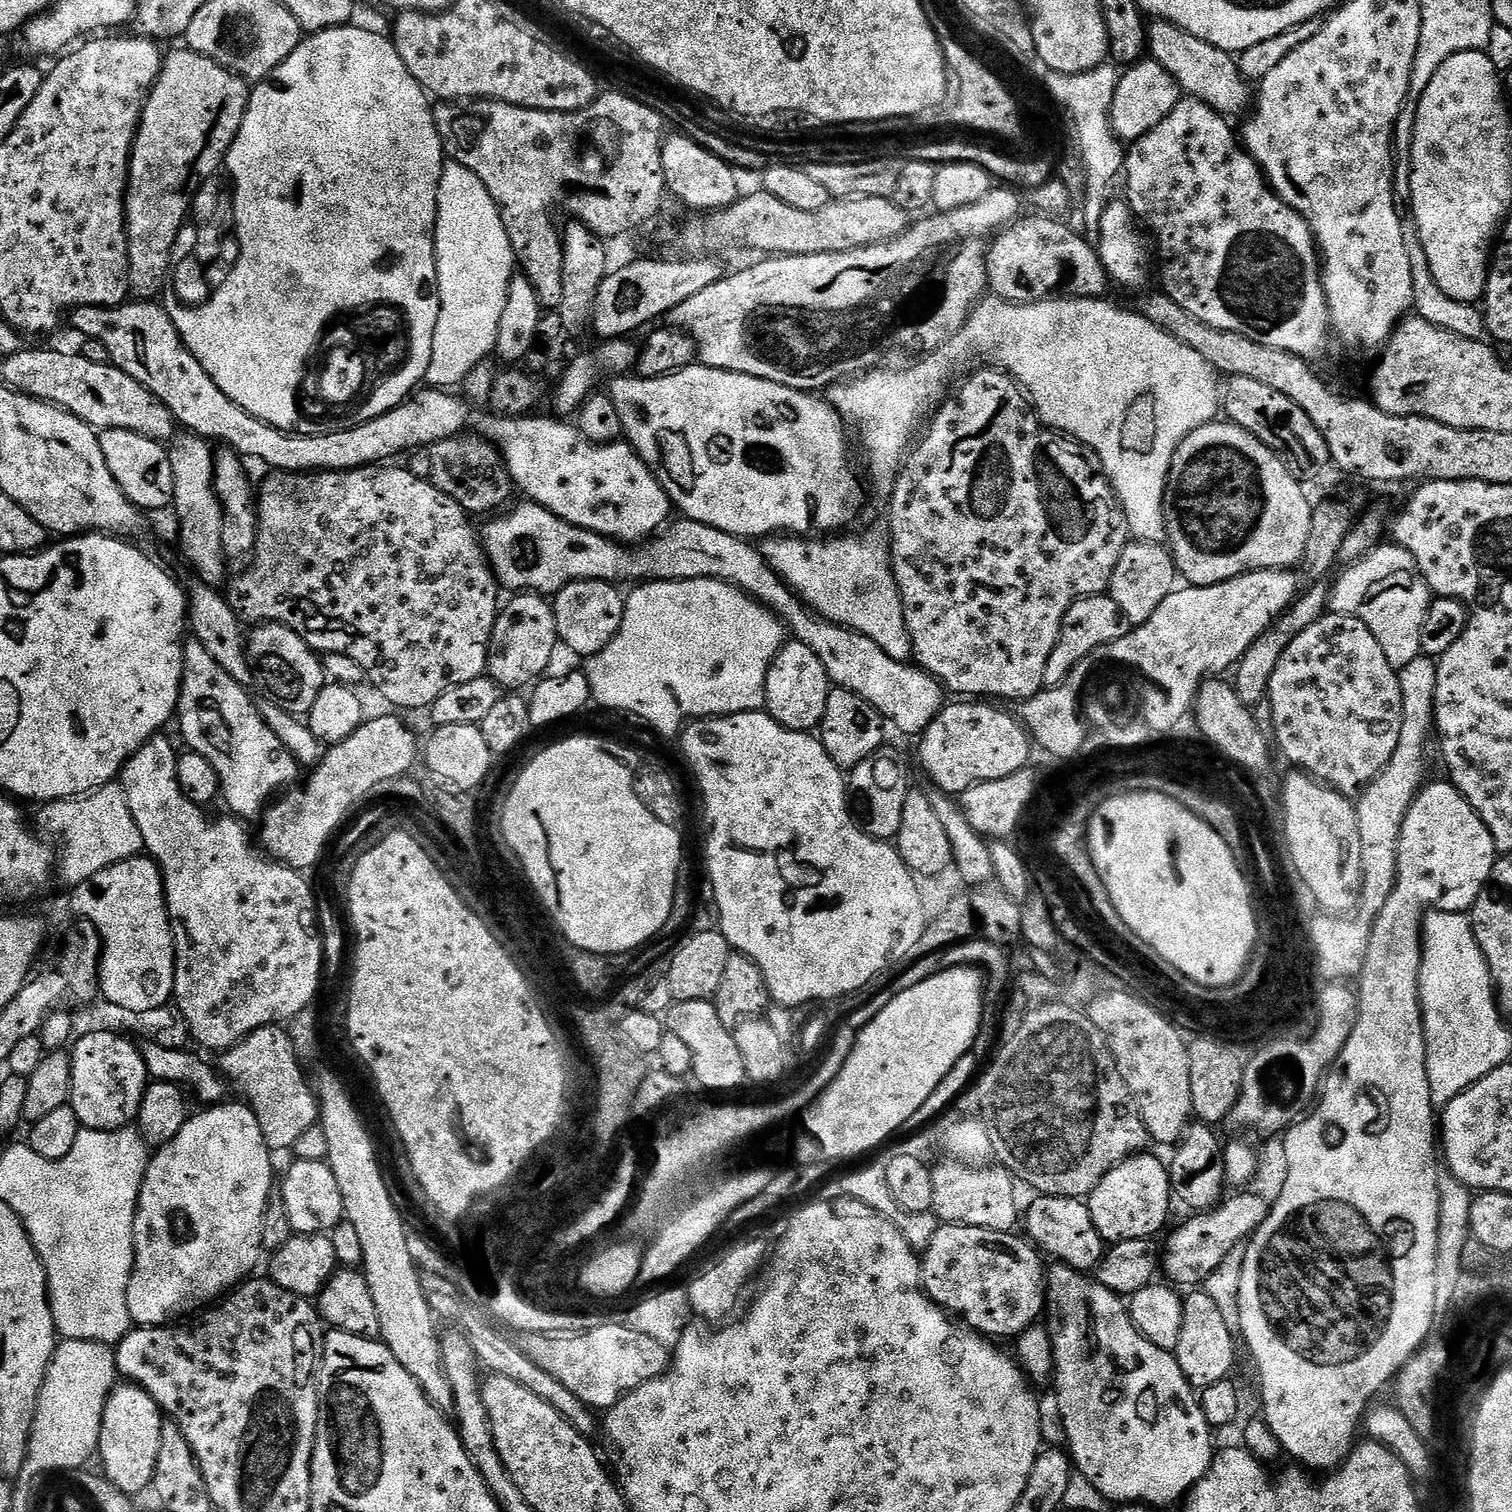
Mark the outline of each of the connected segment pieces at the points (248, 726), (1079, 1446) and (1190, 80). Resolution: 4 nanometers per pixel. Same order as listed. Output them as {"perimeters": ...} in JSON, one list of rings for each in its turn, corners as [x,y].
{"perimeters":[[[[192,638],[185,643],[184,677],[175,715],[178,724],[180,720],[180,736],[188,743],[185,745],[191,751],[202,754],[202,758],[206,758],[206,762],[210,762],[210,766],[218,770],[220,796],[228,803],[227,811],[244,822],[252,819],[255,821],[269,807],[273,799],[271,796],[275,792],[280,792],[287,784],[295,782],[298,771],[296,759],[290,754],[290,750],[286,750],[286,746],[282,746],[282,742],[278,742],[278,734],[270,730],[270,726],[264,721],[264,715],[260,713],[257,701],[248,697],[248,691],[245,685],[230,678],[230,674],[226,674],[226,670],[222,670],[222,666],[214,662],[210,650],[206,650],[200,640]]],[[[1056,1262],[1047,1269],[1046,1320],[1047,1316],[1056,1363],[1056,1408],[1068,1435],[1066,1448],[1075,1471],[1090,1478],[1116,1506],[1147,1504],[1156,1510],[1167,1504],[1179,1505],[1210,1470],[1214,1429],[1206,1422],[1197,1393],[1182,1374],[1175,1355],[1154,1346],[1132,1325],[1128,1305],[1121,1297],[1068,1264]]],[[[1153,19],[1148,24],[1146,52],[1175,78],[1185,97],[1206,102],[1206,106],[1225,118],[1238,115],[1244,107],[1247,109],[1253,103],[1253,89],[1248,89],[1251,88],[1250,81],[1240,73],[1233,53],[1210,46],[1210,42],[1202,42],[1202,38],[1194,38],[1194,34],[1179,28],[1171,20]]]]}

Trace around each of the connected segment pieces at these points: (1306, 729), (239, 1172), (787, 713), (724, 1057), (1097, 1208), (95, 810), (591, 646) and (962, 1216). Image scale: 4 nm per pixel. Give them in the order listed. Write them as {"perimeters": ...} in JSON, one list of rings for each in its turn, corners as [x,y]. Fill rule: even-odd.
{"perimeters":[[[[1333,611],[1331,614],[1322,615],[1312,626],[1306,627],[1297,634],[1282,654],[1277,668],[1270,678],[1267,698],[1273,707],[1274,730],[1276,731],[1275,747],[1292,763],[1293,769],[1307,772],[1320,783],[1333,788],[1335,792],[1341,792],[1343,796],[1352,798],[1367,788],[1368,783],[1394,758],[1394,749],[1398,747],[1398,738],[1402,734],[1402,686],[1400,685],[1400,674],[1398,669],[1386,662],[1386,654],[1382,654],[1382,646],[1378,646],[1378,638],[1358,618],[1350,618],[1342,613]]],[[[221,1102],[205,1107],[204,1112],[189,1115],[182,1130],[168,1144],[161,1144],[155,1149],[154,1155],[148,1161],[148,1169],[140,1187],[140,1197],[136,1203],[134,1218],[134,1250],[136,1257],[132,1263],[132,1277],[128,1283],[126,1302],[132,1315],[132,1323],[136,1326],[168,1326],[181,1318],[188,1318],[191,1312],[199,1313],[207,1309],[213,1302],[219,1301],[225,1294],[233,1291],[241,1282],[249,1279],[256,1268],[256,1263],[262,1257],[262,1222],[268,1209],[268,1199],[274,1190],[272,1184],[272,1156],[262,1134],[262,1126],[258,1126],[258,1118],[252,1113],[247,1103],[228,1104]]],[[[792,640],[781,648],[766,674],[764,708],[782,727],[812,734],[819,729],[826,714],[833,687],[832,679],[826,674],[826,666],[822,666],[822,658],[818,658],[810,646],[802,646],[802,642]]],[[[678,1000],[672,1004],[666,1013],[666,1028],[674,1038],[679,1038],[690,1050],[692,1072],[702,1082],[704,1090],[713,1088],[716,1092],[728,1092],[740,1083],[745,1083],[744,1063],[742,1053],[738,1051],[738,1042],[733,1029],[722,1026],[722,1018],[718,1018],[718,1010],[712,1000]]],[[[1137,1154],[1129,1160],[1123,1160],[1114,1170],[1110,1170],[1094,1186],[1094,1190],[1086,1197],[1086,1203],[1090,1210],[1090,1218],[1094,1218],[1094,1226],[1098,1226],[1098,1234],[1109,1245],[1118,1242],[1130,1242],[1131,1240],[1151,1240],[1159,1237],[1159,1232],[1163,1230],[1164,1223],[1168,1220],[1168,1211],[1174,1205],[1174,1193],[1172,1183],[1168,1177],[1168,1165],[1162,1159],[1149,1154]]],[[[118,782],[97,788],[87,796],[53,800],[41,808],[44,809],[36,816],[40,823],[39,831],[49,832],[44,833],[49,837],[60,836],[58,880],[68,884],[69,889],[86,882],[86,878],[94,878],[94,874],[98,874],[98,870],[106,870],[106,866],[129,860],[131,856],[139,856],[144,852],[138,822],[134,822],[134,814],[130,814],[124,787]]],[[[575,580],[567,584],[561,592],[555,593],[551,605],[554,610],[554,622],[560,635],[559,643],[563,647],[565,644],[574,655],[580,656],[579,658],[587,658],[601,652],[616,637],[622,626],[626,596],[618,589],[616,584],[608,584],[605,580]]],[[[947,1159],[946,1163],[932,1168],[934,1202],[932,1211],[941,1223],[974,1226],[980,1229],[994,1229],[1012,1232],[1020,1220],[1020,1209],[1016,1206],[1014,1178],[1002,1166],[974,1167],[964,1161]]]]}

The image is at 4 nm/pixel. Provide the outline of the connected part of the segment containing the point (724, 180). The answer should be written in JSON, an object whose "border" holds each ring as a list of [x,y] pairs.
{"border":[[[687,134],[680,136],[665,135],[662,146],[662,170],[667,191],[672,192],[688,208],[697,208],[700,214],[711,214],[722,208],[735,204],[742,189],[736,181],[737,169],[722,158],[710,154],[698,146]]]}

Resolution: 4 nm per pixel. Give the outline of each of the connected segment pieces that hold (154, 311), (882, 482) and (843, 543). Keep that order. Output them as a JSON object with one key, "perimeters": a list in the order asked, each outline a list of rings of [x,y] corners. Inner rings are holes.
{"perimeters":[[[[125,302],[117,304],[115,308],[99,308],[98,306],[86,306],[85,308],[71,309],[72,324],[81,332],[81,337],[97,340],[110,350],[110,358],[116,367],[121,368],[130,378],[142,382],[142,386],[155,396],[161,404],[165,404],[170,410],[170,414],[176,419],[177,425],[181,429],[187,430],[196,436],[203,437],[208,442],[219,442],[221,445],[230,447],[238,455],[247,458],[249,461],[261,460],[264,464],[269,464],[272,470],[280,474],[315,474],[317,472],[349,472],[355,468],[365,466],[380,466],[391,456],[396,456],[399,452],[411,453],[418,448],[425,448],[427,444],[433,444],[446,438],[454,438],[469,431],[468,423],[472,420],[472,408],[457,393],[443,388],[425,387],[417,391],[415,395],[399,404],[394,410],[382,414],[365,424],[354,426],[350,430],[338,430],[337,432],[327,432],[317,436],[304,436],[298,431],[284,432],[280,428],[270,426],[254,414],[246,414],[238,402],[226,398],[222,390],[202,370],[198,358],[190,354],[190,350],[184,345],[184,339],[178,334],[174,322],[170,318],[167,307],[156,302]]],[[[995,294],[985,295],[968,315],[964,331],[951,336],[935,352],[917,359],[913,368],[899,372],[896,368],[881,366],[859,378],[833,384],[827,389],[826,399],[844,419],[845,425],[856,427],[868,455],[868,472],[873,482],[888,490],[896,483],[916,427],[920,423],[923,425],[944,403],[953,387],[952,379],[963,377],[981,362],[991,362],[1007,370],[1027,393],[1037,416],[1047,427],[1071,438],[1077,445],[1085,444],[1080,445],[1085,449],[1092,448],[1091,455],[1098,464],[1100,459],[1099,467],[1124,507],[1129,533],[1138,540],[1164,544],[1168,539],[1164,491],[1172,459],[1180,443],[1191,432],[1213,423],[1221,415],[1222,380],[1210,362],[1190,350],[1190,346],[1178,342],[1178,338],[1170,338],[1166,330],[1158,330],[1158,326],[1141,316],[1139,311],[1127,312],[1110,301],[1108,298],[1053,298],[1033,304],[1012,304]]],[[[864,532],[861,536],[844,535],[848,534],[835,538],[777,534],[765,539],[759,550],[765,562],[821,618],[844,628],[853,628],[858,634],[866,634],[866,638],[878,642],[878,646],[882,646],[890,658],[911,661],[910,630],[906,630],[902,598],[896,579],[892,576],[889,541],[876,532]]]]}

